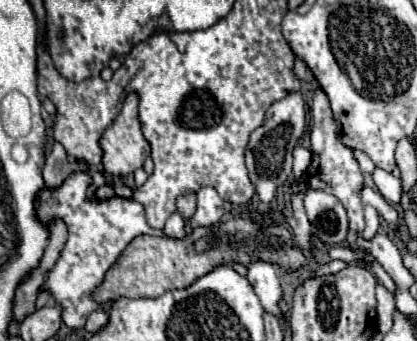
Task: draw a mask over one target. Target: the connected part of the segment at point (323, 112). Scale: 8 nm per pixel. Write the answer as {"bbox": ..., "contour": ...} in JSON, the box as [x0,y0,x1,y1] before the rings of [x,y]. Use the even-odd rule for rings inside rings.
{"bbox":[310,88,364,232],"contour":[[[316,88],[314,94],[312,94],[312,134],[310,134],[310,140],[312,140],[312,154],[314,154],[314,160],[320,162],[318,166],[318,178],[324,180],[328,186],[330,186],[330,192],[344,204],[346,212],[348,212],[348,220],[350,220],[350,230],[354,232],[362,232],[364,230],[364,206],[360,202],[360,188],[362,188],[362,172],[360,172],[360,166],[358,162],[354,160],[352,156],[352,150],[346,148],[340,140],[338,140],[338,134],[336,134],[336,122],[334,122],[334,116],[330,112],[330,102],[328,102],[328,96],[322,88]]]}

